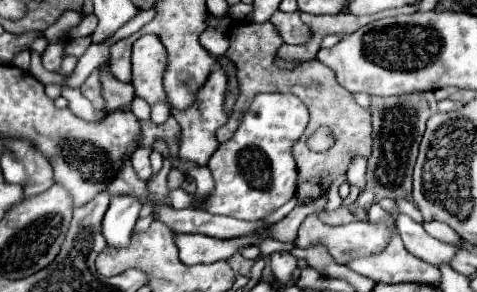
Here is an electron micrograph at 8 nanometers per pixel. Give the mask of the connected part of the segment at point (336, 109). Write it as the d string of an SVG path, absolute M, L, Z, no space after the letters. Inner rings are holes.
M266 21L266 23L240 23L240 25L230 29L228 37L230 37L230 47L224 53L224 57L232 59L232 63L236 65L236 79L238 79L238 87L240 87L240 97L234 103L234 109L232 109L232 113L228 117L228 123L222 125L218 129L218 133L216 133L220 143L228 141L234 135L234 131L238 129L238 125L242 121L242 113L246 113L246 109L254 101L254 91L272 91L272 93L276 91L276 93L298 95L306 103L306 107L310 111L310 123L308 123L306 131L302 133L302 137L292 147L292 155L296 159L298 173L300 173L300 177L298 177L300 203L306 197L310 197L310 193L314 193L314 181L318 181L318 177L322 173L326 173L326 169L330 169L330 173L334 173L334 177L330 177L330 181L332 181L340 173L346 173L348 163L350 163L350 159L354 155L370 157L370 149L372 149L372 137L370 137L372 119L370 119L370 113L356 103L354 95L336 81L334 73L326 65L322 65L318 59L312 59L310 63L302 63L294 71L286 71L286 69L276 67L274 57L276 57L280 45L284 41L278 35L278 29L270 21ZM320 125L332 127L332 131L336 135L334 147L330 151L326 151L326 153L314 153L314 151L310 151L306 147L306 139Z

